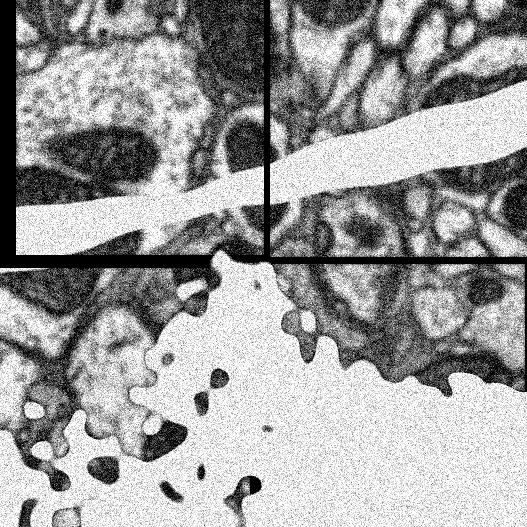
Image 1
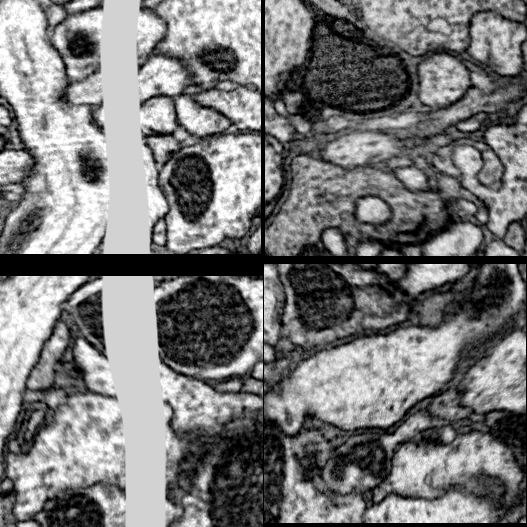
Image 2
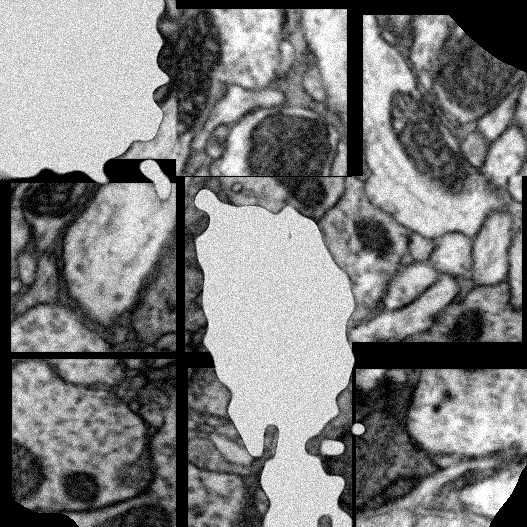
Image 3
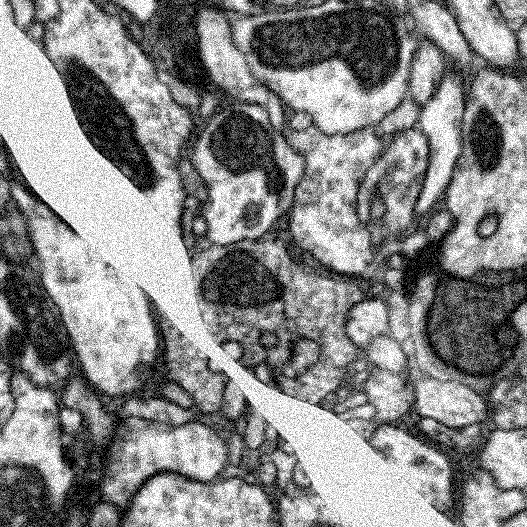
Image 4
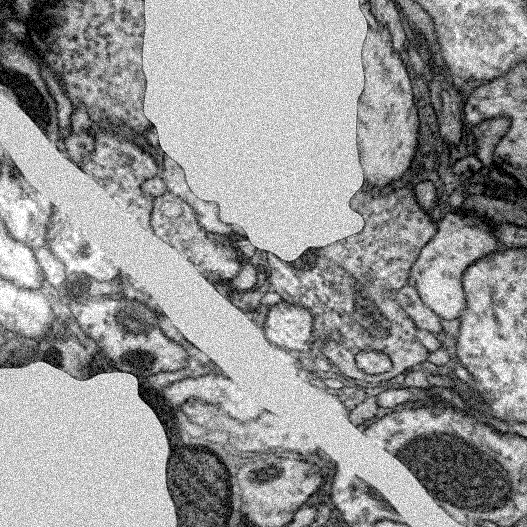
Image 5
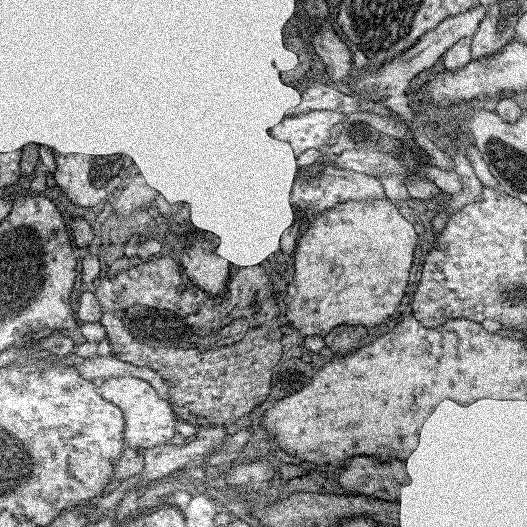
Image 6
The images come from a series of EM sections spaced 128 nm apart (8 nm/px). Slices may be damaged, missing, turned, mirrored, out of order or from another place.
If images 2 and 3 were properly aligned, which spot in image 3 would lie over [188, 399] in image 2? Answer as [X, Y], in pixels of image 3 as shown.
[233, 103]

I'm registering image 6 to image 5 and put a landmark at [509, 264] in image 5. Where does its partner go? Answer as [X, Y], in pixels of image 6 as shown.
[97, 449]

